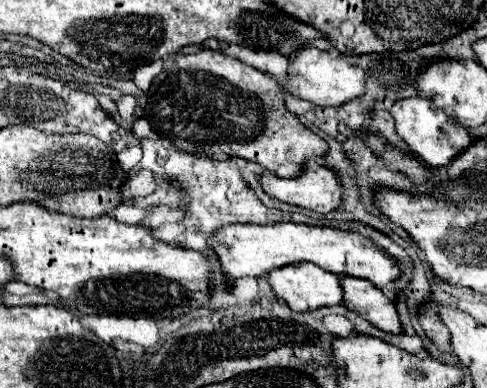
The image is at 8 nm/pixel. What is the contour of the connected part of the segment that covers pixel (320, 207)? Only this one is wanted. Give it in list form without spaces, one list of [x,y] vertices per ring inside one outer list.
[[[308,160],[308,164],[304,164],[304,172],[300,172],[300,176],[290,178],[290,180],[284,180],[284,178],[278,178],[272,174],[260,174],[260,186],[268,196],[272,196],[280,202],[286,202],[286,204],[292,204],[298,208],[308,208],[318,214],[328,214],[328,212],[336,210],[340,204],[340,196],[342,196],[342,186],[336,182],[334,172],[330,168],[318,164],[316,160]]]

